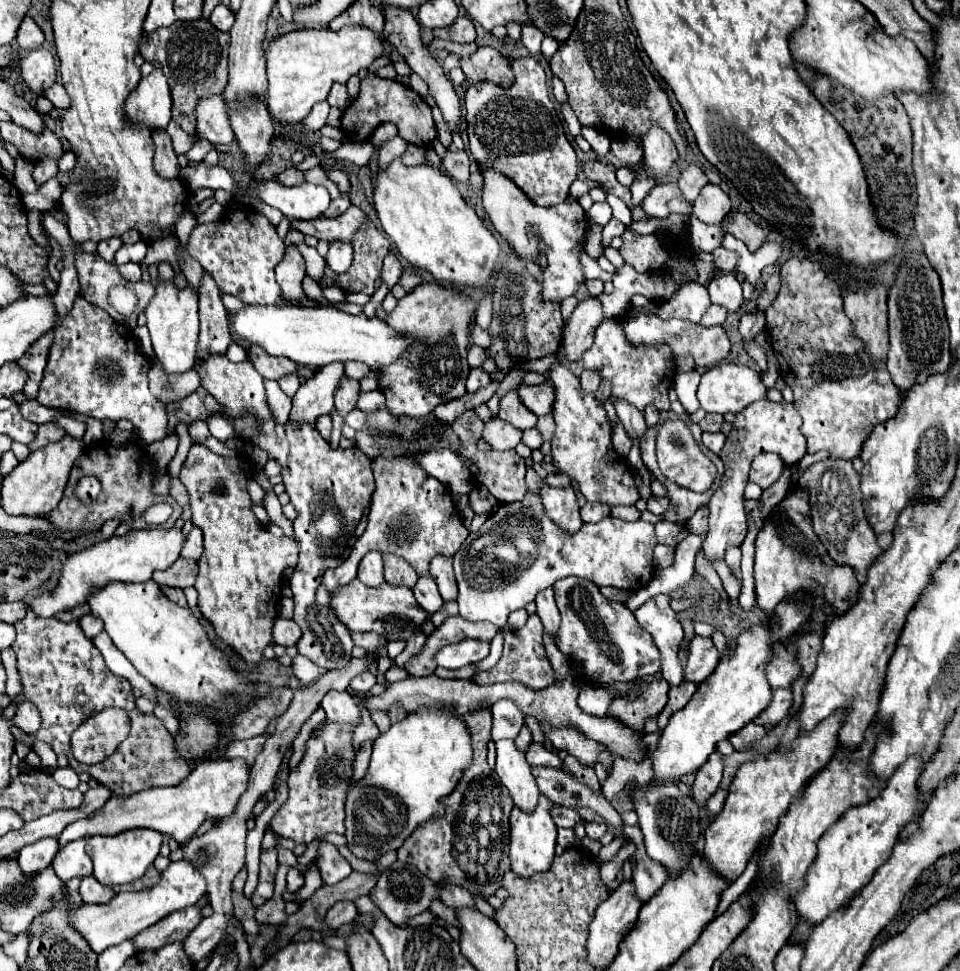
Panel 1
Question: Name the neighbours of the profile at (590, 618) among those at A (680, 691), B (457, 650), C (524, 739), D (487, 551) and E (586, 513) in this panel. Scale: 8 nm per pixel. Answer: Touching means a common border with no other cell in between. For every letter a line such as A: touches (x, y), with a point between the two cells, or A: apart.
A: apart
B: apart
C: apart
D: touches (578, 577)
E: apart

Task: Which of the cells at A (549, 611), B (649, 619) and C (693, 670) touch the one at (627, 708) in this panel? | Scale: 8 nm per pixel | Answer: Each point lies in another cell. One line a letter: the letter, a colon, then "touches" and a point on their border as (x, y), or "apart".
A: apart
B: touches (667, 681)
C: apart

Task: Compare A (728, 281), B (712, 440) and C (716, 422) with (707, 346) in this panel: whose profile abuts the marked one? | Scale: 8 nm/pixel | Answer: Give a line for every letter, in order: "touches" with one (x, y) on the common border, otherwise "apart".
A: apart
B: apart
C: apart

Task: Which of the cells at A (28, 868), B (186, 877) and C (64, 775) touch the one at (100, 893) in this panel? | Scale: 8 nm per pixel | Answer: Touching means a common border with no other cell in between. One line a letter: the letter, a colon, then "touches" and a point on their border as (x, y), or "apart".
A: apart
B: touches (99, 903)
C: apart

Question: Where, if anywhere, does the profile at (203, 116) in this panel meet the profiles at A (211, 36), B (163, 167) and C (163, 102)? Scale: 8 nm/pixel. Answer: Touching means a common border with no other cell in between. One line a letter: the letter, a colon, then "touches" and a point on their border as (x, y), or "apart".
A: touches (195, 110)
B: apart
C: apart

